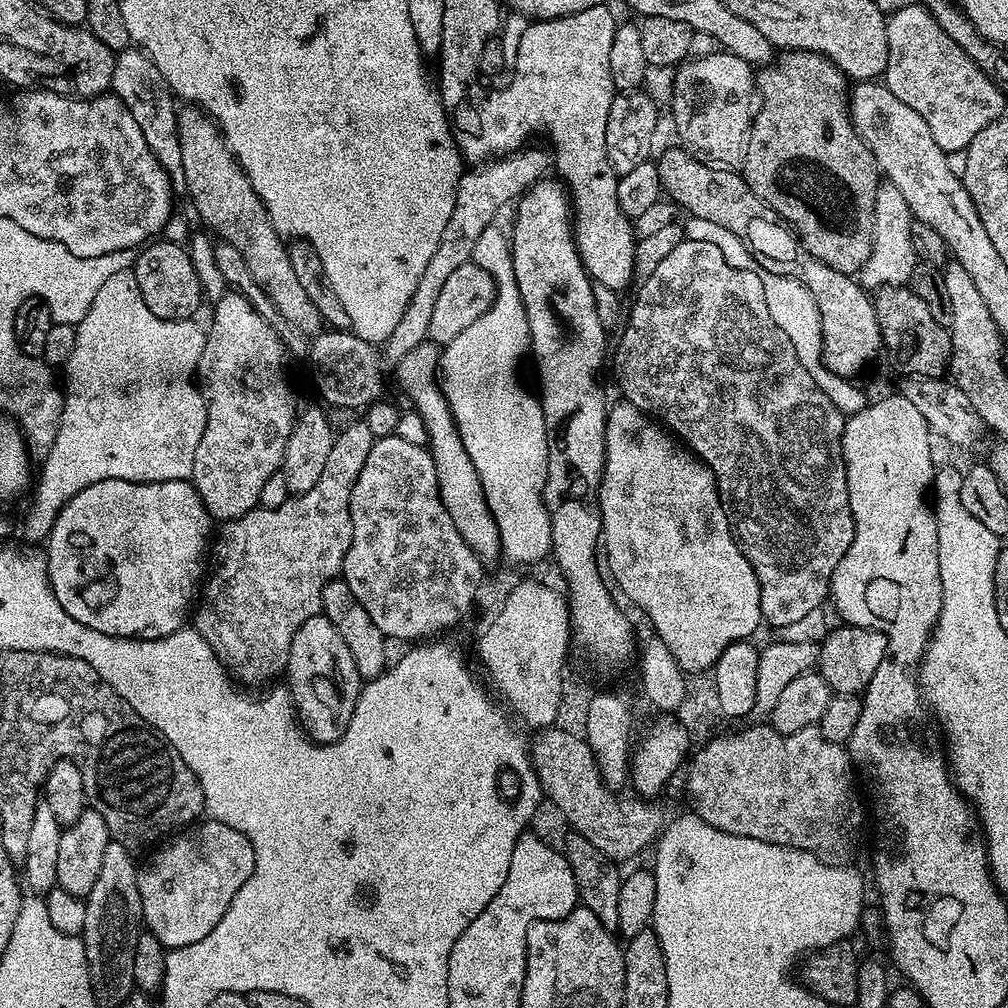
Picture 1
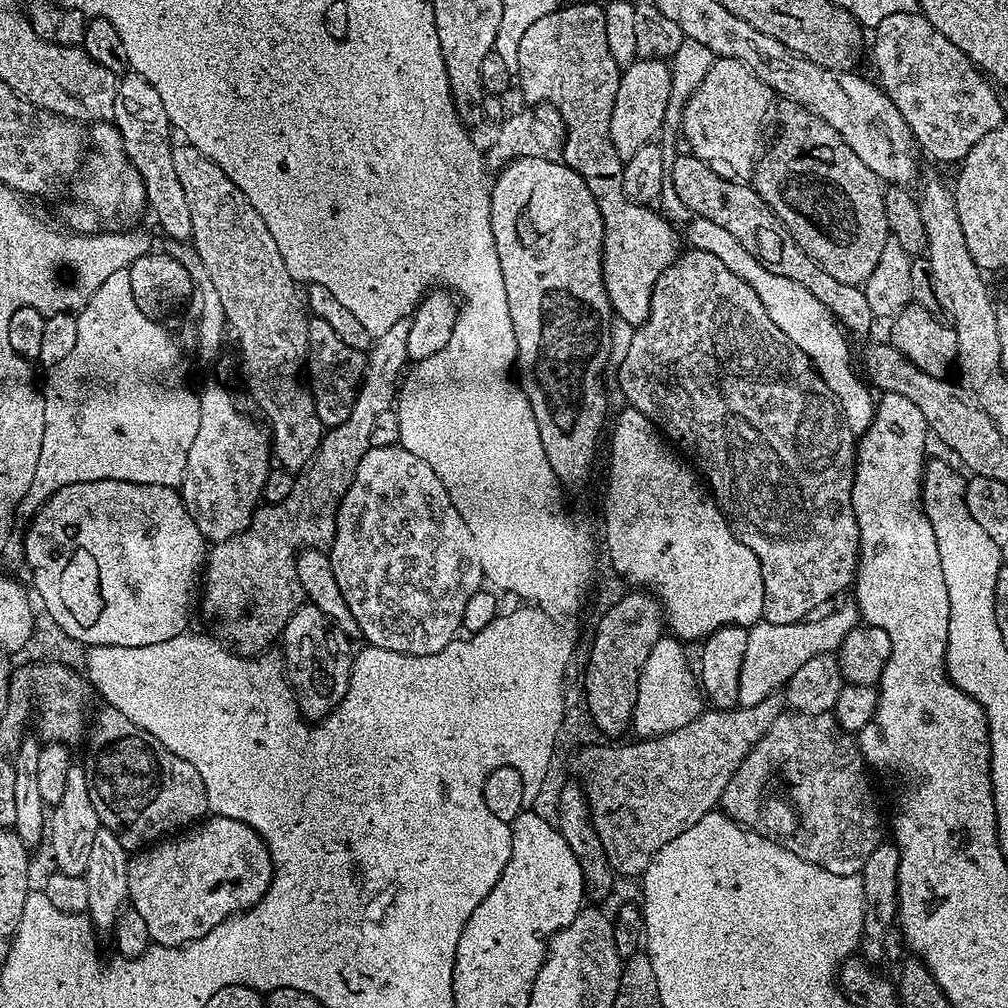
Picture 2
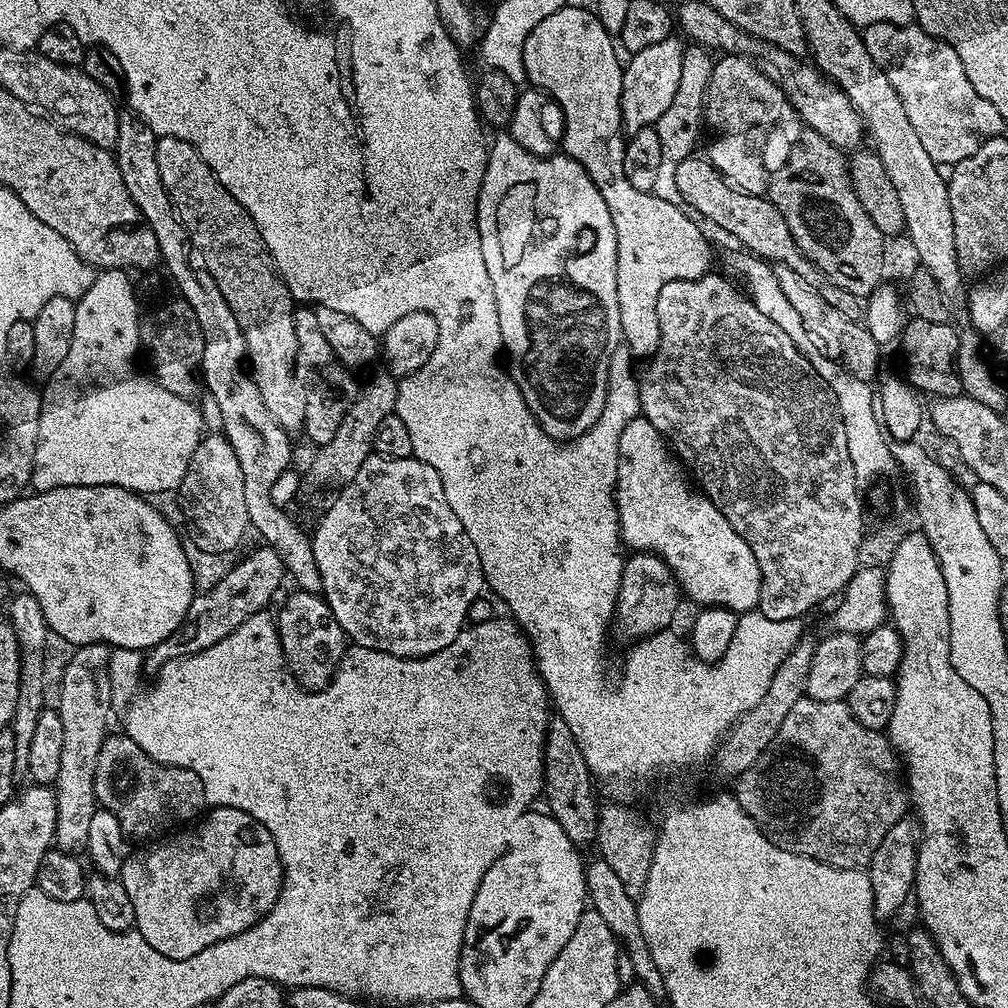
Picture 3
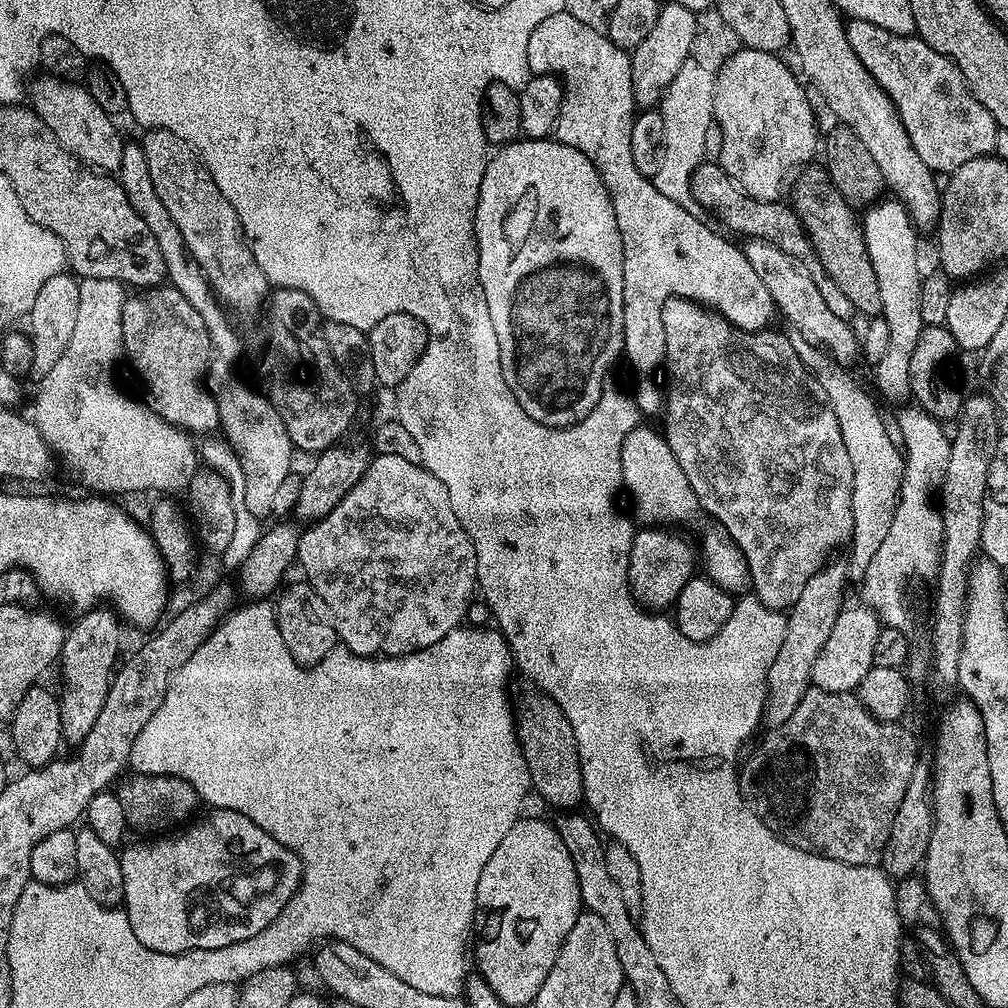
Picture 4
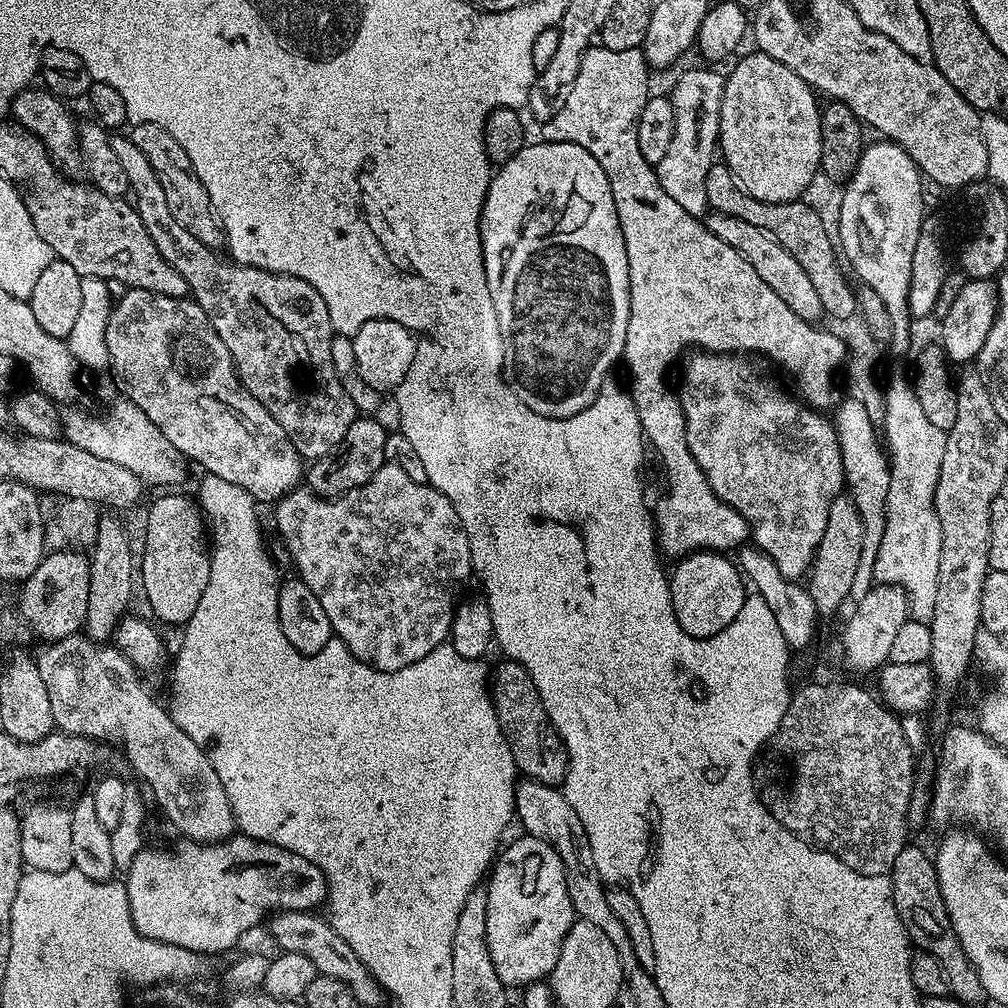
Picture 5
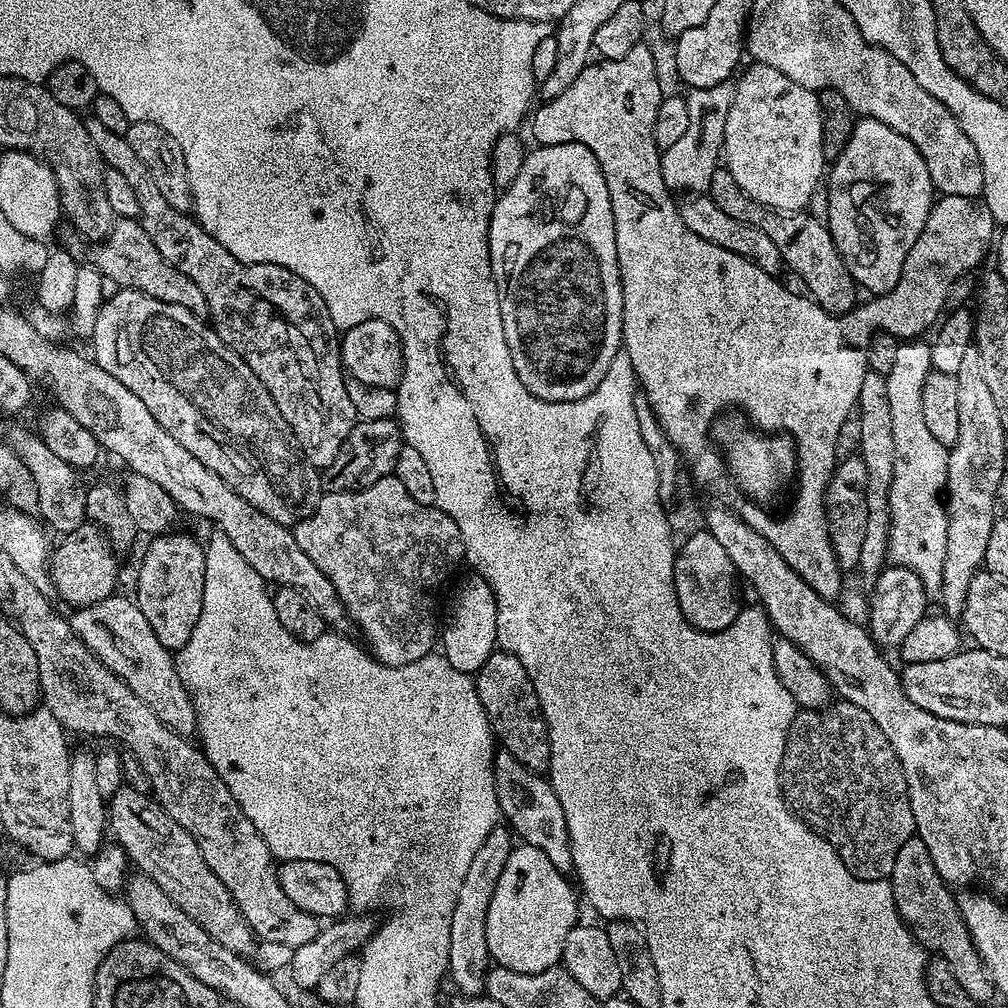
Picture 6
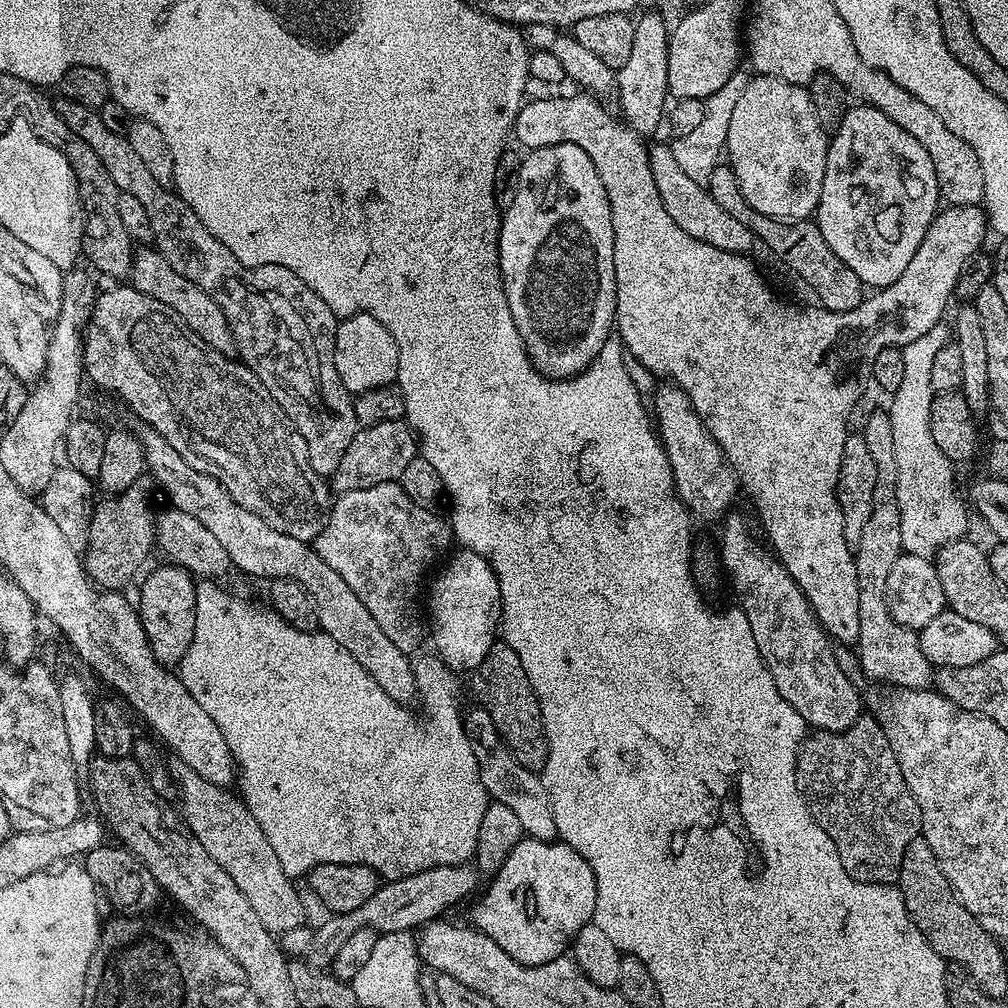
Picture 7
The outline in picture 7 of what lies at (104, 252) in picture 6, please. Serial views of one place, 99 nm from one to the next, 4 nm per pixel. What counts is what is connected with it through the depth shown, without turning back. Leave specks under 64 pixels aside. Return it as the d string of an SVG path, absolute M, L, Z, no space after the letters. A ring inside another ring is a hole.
M140 246L135 249L130 284L142 294L174 310L174 314L178 314L178 318L182 318L182 322L186 322L186 326L190 326L190 330L194 330L194 334L198 334L198 338L214 350L225 354L235 353L236 343L230 334L226 314L218 310L218 302L214 302L205 292L198 290L198 286L194 286L190 278L178 274L178 270L174 270L174 266L170 266L170 262L166 262L166 258L162 258L162 254L156 251L155 247Z

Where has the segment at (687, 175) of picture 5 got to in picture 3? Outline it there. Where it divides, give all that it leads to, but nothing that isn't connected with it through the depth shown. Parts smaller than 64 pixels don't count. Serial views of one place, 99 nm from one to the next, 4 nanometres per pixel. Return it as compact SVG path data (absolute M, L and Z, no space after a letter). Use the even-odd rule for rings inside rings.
M688 46L683 49L682 74L679 75L678 90L675 91L674 98L671 99L666 112L658 118L654 125L658 138L662 142L662 163L658 165L658 175L654 177L652 191L658 198L666 198L666 202L678 206L682 210L682 214L686 214L686 218L695 221L701 219L698 210L694 210L694 206L686 204L682 194L678 194L678 182L674 182L674 174L678 171L678 162L682 162L697 151L696 139L700 136L700 124L702 128L705 123L704 99L708 97L708 83L713 63L713 53L707 48Z

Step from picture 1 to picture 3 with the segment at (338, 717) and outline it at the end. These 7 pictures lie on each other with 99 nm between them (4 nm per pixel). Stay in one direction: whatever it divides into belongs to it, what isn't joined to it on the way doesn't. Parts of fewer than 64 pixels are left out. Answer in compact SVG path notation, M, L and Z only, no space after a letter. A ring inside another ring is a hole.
M293 591L293 596L280 608L280 616L275 617L276 629L280 632L280 645L284 651L284 663L287 664L292 677L301 688L319 690L329 684L340 659L344 656L346 637L344 631L338 626L336 619L332 617L332 611L328 608L323 595L315 592Z

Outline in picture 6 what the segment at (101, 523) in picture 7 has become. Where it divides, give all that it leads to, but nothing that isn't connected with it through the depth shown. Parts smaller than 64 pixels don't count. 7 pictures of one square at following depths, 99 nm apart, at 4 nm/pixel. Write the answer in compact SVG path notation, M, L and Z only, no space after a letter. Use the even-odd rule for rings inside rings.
M85 522L78 526L78 530L70 530L63 533L59 537L59 540L60 545L57 548L55 545L50 552L48 578L54 592L56 588L57 594L69 604L69 609L85 608L113 596L117 591L116 575L119 574L120 568L116 565L116 559L118 559L117 553L114 551L112 545L108 543L102 529L94 523Z

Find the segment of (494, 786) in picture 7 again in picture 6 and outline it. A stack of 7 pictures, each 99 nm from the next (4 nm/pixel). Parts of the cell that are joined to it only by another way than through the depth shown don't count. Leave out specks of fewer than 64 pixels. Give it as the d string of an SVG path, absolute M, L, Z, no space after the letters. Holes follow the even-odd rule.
M503 750L497 751L494 774L498 806L507 827L523 843L542 850L542 854L546 854L546 858L550 858L550 862L554 862L560 872L569 873L572 869L572 850L569 846L566 814L562 814L562 802L558 802L558 794L554 794L552 783L541 773L522 766L514 754Z

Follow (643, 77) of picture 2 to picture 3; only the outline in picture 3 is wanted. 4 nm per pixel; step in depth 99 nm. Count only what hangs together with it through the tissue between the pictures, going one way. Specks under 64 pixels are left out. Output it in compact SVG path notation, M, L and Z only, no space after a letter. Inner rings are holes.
M677 38L656 42L644 50L633 53L625 63L622 80L622 102L620 114L627 133L653 127L666 112L678 90L679 75L682 74L682 43Z

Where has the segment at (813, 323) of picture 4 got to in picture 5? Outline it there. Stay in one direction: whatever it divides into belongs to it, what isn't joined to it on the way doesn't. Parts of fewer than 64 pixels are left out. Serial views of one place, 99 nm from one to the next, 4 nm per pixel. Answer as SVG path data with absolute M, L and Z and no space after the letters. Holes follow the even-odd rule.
M712 212L706 223L710 234L714 234L714 238L719 238L721 242L726 242L726 246L738 250L738 254L742 254L742 258L746 258L746 262L754 266L758 278L762 278L762 282L766 282L766 286L770 286L770 290L774 290L774 294L778 294L778 298L782 298L782 302L786 302L786 306L790 306L790 310L794 310L798 318L816 322L824 316L822 301L806 270L802 270L802 266L798 266L794 259L794 254L790 254L790 250L783 248L766 230L761 230L759 226L753 226L742 218L730 218L721 212Z

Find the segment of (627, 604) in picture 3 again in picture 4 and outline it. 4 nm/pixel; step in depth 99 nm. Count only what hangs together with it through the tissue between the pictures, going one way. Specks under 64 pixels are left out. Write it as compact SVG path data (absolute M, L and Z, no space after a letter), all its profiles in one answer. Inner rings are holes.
M644 526L632 539L630 548L630 566L628 567L628 585L636 596L636 601L649 610L668 610L675 605L679 592L683 590L694 576L698 568L698 552L692 549L692 544L684 536L679 536L676 530L668 526Z

